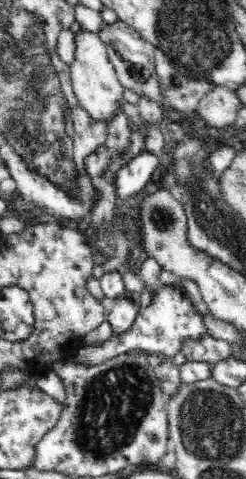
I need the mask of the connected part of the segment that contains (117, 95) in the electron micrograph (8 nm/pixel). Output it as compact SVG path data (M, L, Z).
M81 30L76 35L76 56L69 69L79 105L97 123L107 124L110 120L116 120L116 114L122 109L126 113L128 102L124 100L124 85L119 81L116 69L109 60L104 42L96 33Z

